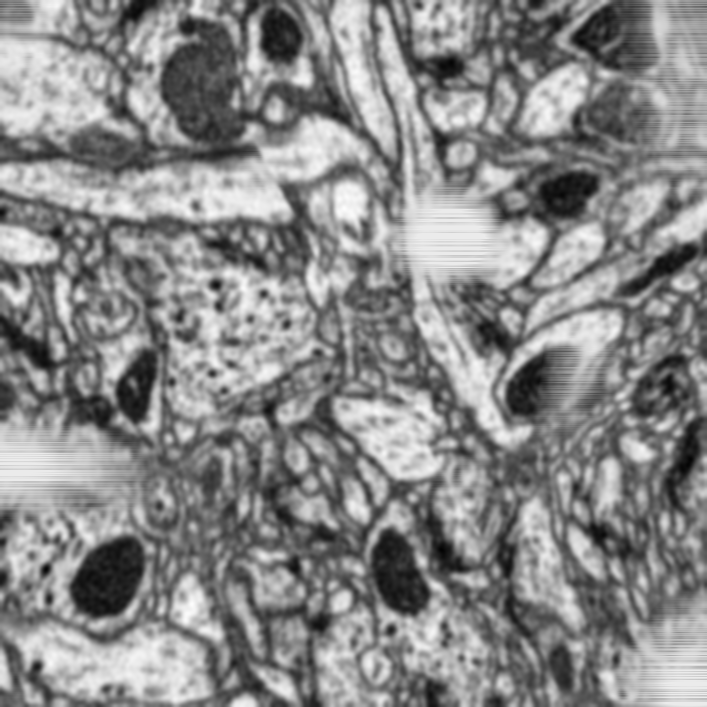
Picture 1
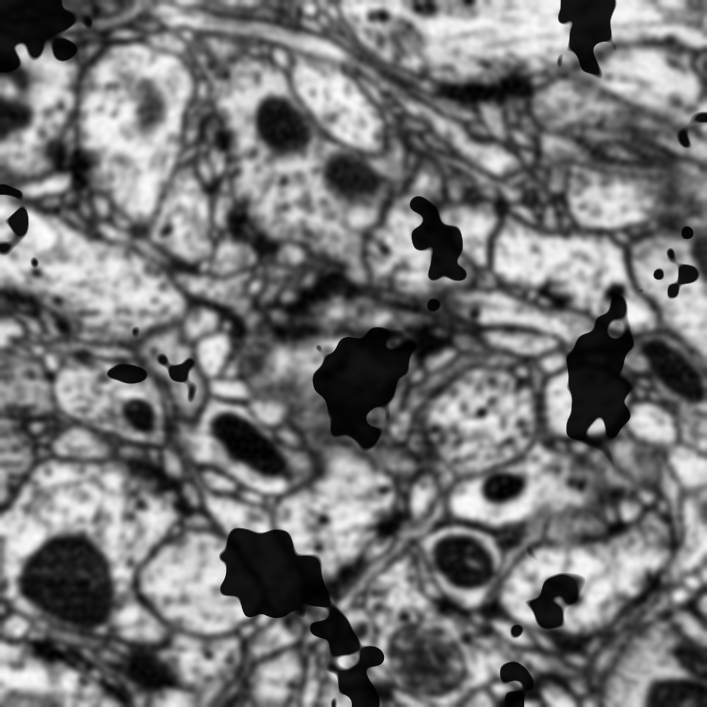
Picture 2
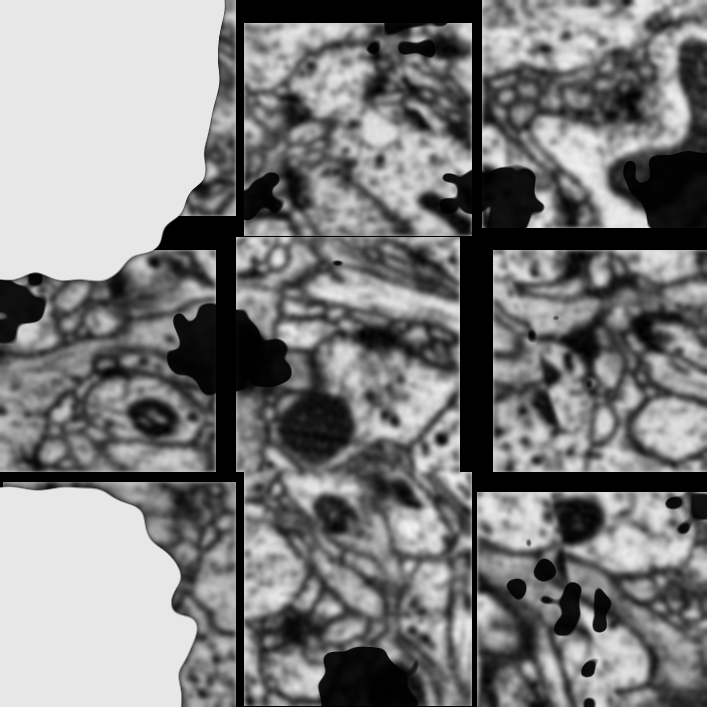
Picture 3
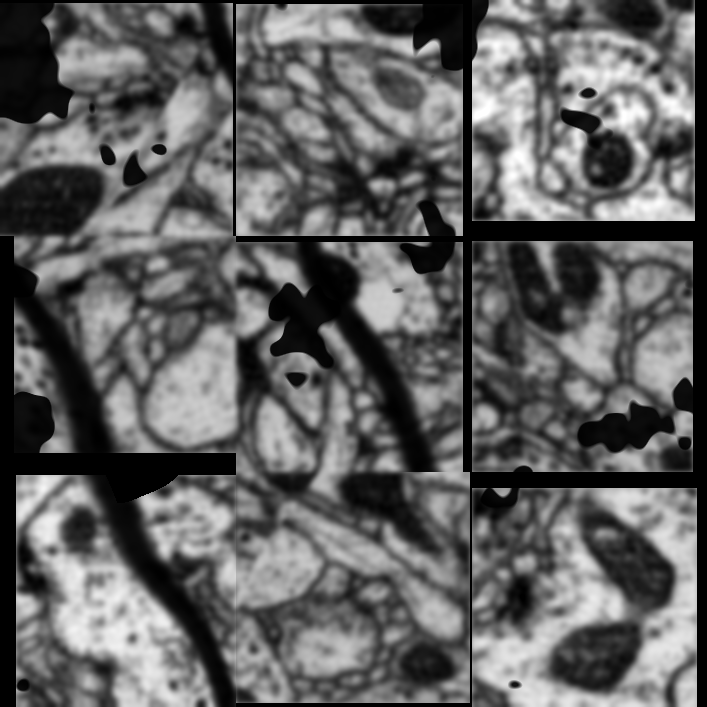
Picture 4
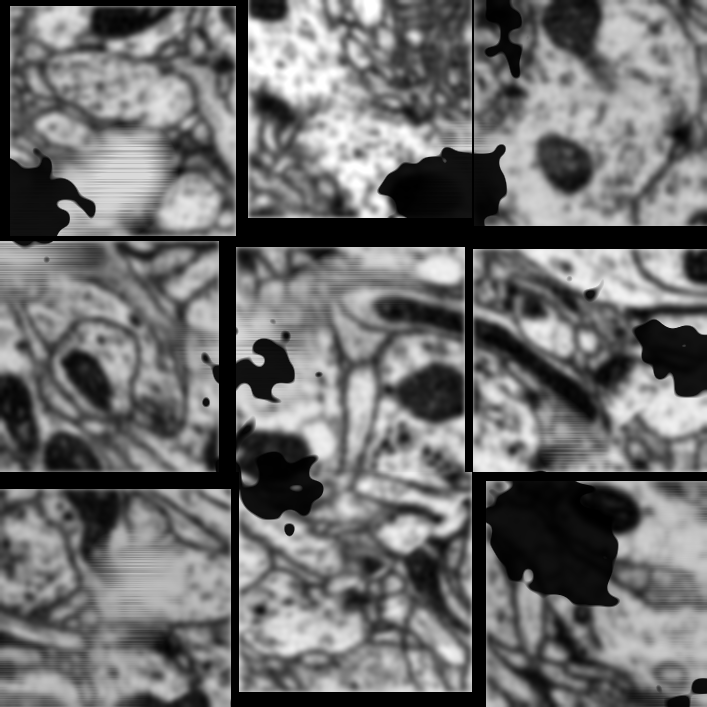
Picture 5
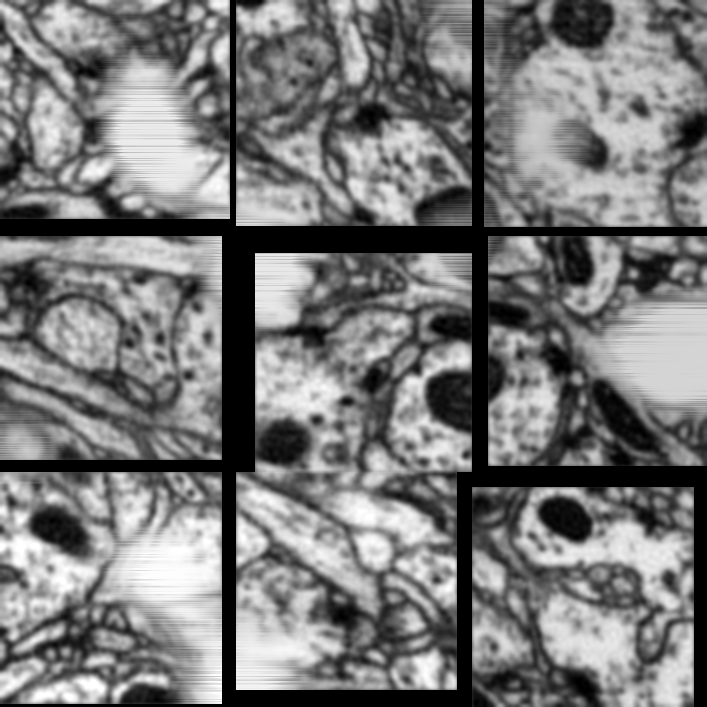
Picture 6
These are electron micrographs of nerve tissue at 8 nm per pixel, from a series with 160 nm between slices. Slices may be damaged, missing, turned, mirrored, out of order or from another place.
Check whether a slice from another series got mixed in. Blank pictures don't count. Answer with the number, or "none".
1

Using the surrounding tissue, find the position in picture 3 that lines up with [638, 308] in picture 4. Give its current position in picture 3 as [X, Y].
[213, 522]

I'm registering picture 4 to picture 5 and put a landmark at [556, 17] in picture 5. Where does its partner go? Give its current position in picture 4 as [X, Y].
[574, 498]

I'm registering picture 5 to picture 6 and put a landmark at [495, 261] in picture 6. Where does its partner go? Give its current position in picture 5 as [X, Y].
[431, 270]

